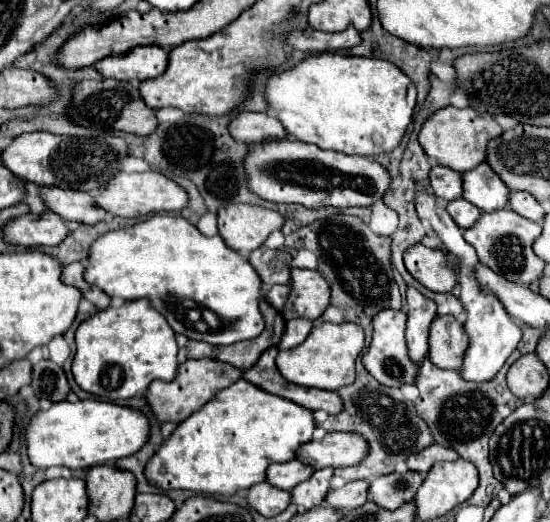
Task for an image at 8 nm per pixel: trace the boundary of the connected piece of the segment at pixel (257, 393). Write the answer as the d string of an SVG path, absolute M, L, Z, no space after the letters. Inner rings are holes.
M237 380L229 388L217 392L201 410L183 420L173 434L161 444L153 458L145 466L145 478L149 484L161 490L191 490L197 494L221 494L233 496L239 490L247 490L253 484L265 480L265 470L271 462L289 462L301 444L309 442L315 430L313 412L297 406L295 402L285 402L285 398L265 394L257 386Z

